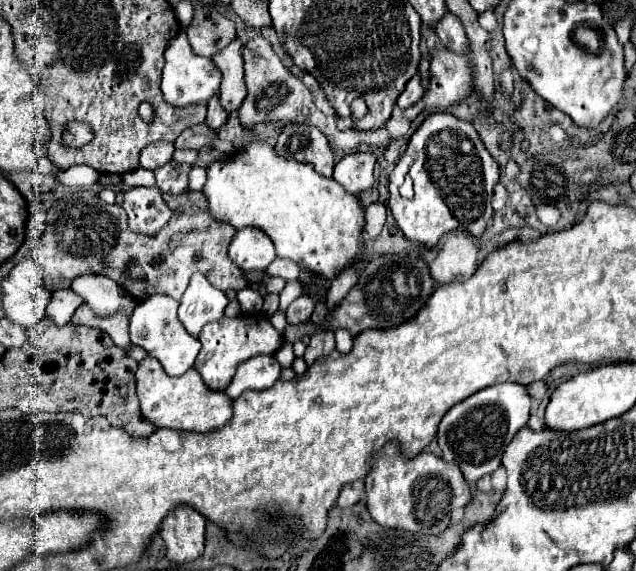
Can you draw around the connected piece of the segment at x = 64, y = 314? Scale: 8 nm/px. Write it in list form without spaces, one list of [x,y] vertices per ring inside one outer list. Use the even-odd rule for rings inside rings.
[[[57,289],[53,293],[53,301],[47,307],[47,315],[53,319],[57,325],[65,325],[73,319],[73,313],[85,305],[85,299],[77,295],[73,289]]]

